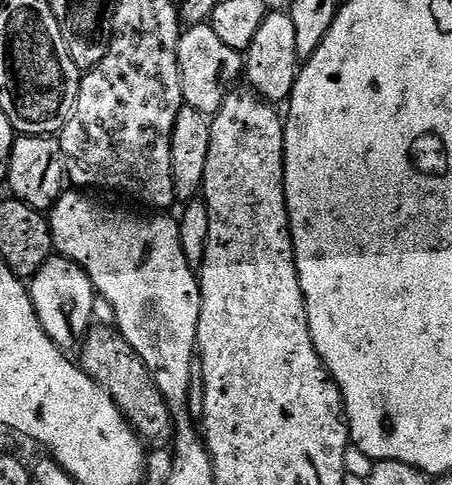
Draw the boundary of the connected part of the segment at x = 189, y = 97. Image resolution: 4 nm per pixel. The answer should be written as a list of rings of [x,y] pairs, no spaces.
[[[209,22],[195,23],[183,30],[178,39],[178,60],[183,104],[211,117],[221,109],[244,75],[243,52],[226,45],[216,29],[210,27]]]

